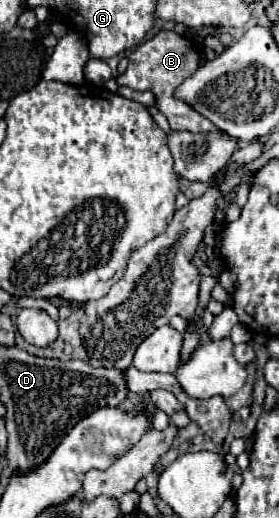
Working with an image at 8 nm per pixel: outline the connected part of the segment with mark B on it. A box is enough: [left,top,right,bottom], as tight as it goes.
[117,30,219,134]

